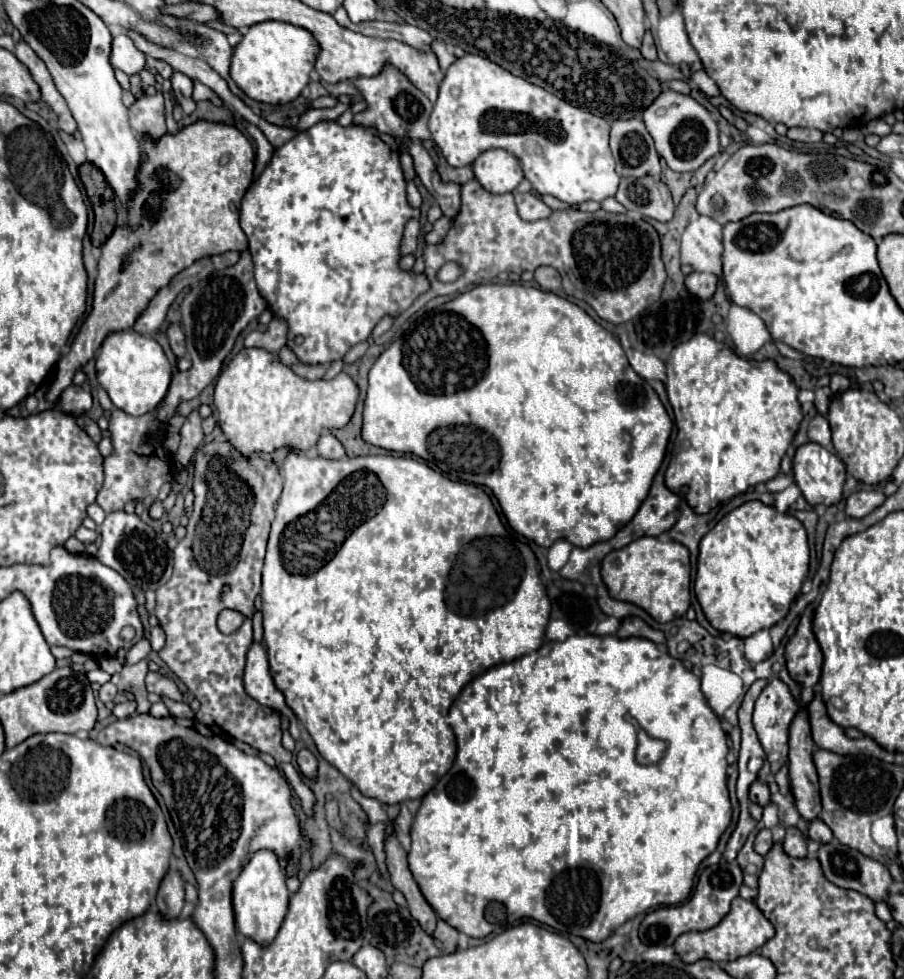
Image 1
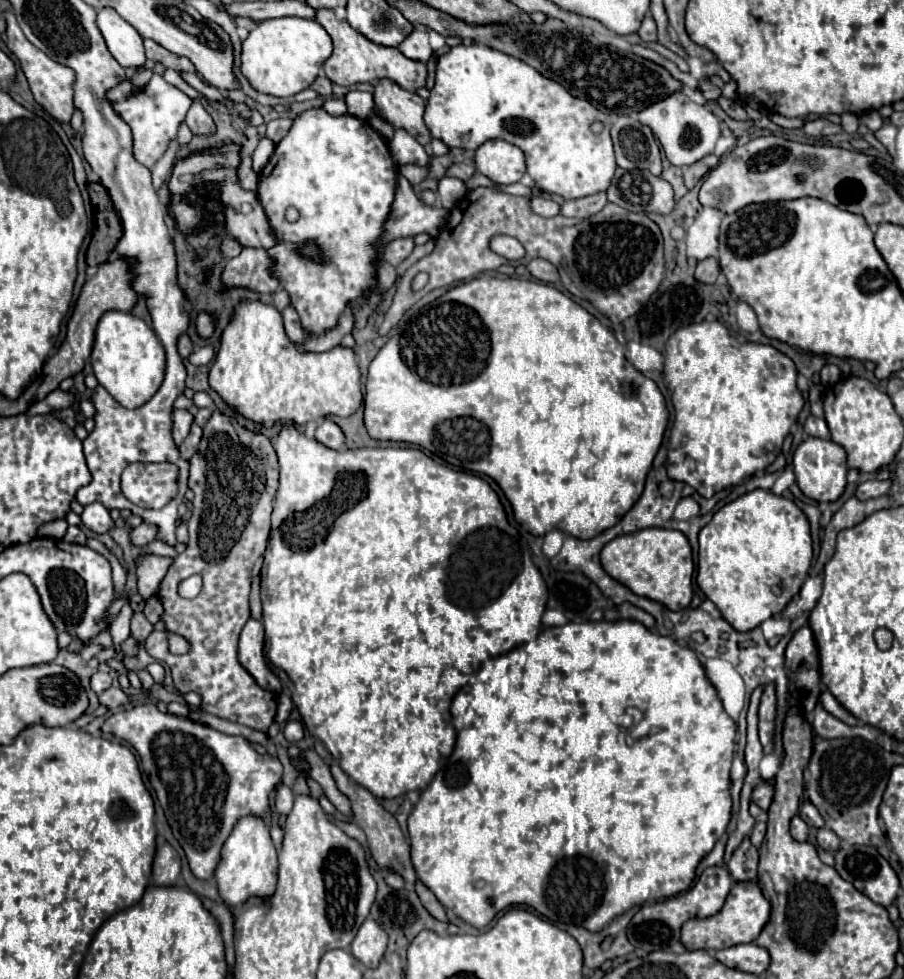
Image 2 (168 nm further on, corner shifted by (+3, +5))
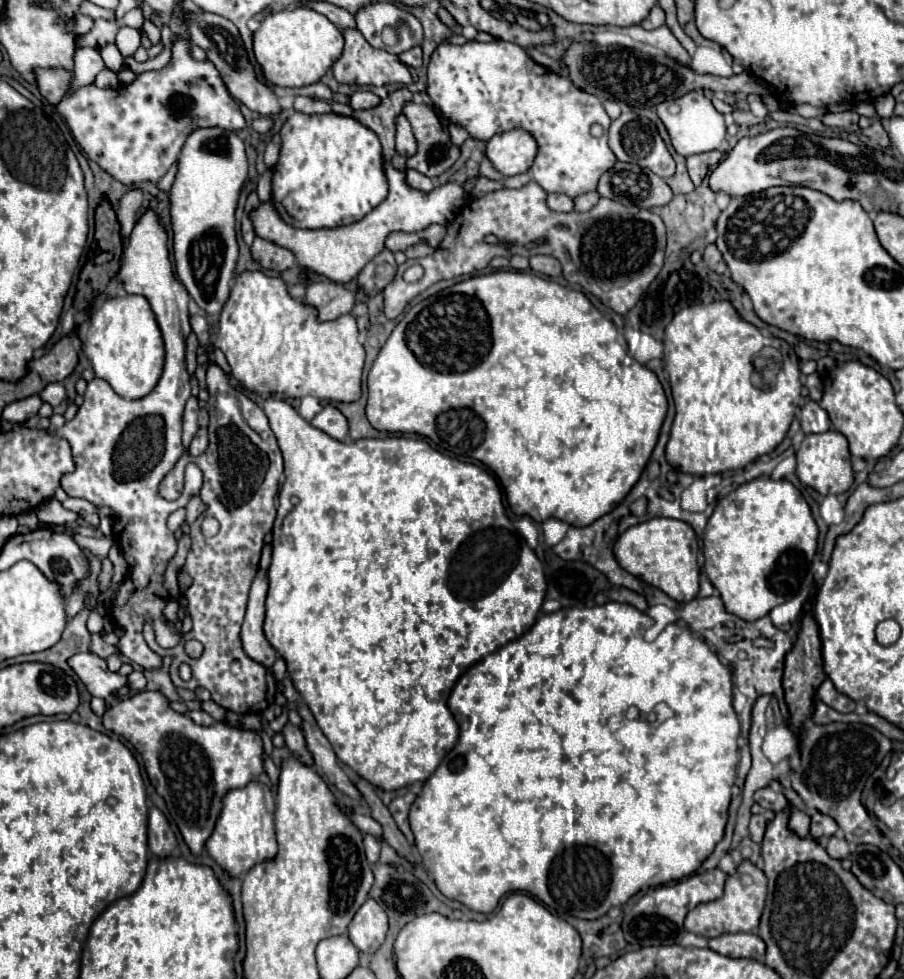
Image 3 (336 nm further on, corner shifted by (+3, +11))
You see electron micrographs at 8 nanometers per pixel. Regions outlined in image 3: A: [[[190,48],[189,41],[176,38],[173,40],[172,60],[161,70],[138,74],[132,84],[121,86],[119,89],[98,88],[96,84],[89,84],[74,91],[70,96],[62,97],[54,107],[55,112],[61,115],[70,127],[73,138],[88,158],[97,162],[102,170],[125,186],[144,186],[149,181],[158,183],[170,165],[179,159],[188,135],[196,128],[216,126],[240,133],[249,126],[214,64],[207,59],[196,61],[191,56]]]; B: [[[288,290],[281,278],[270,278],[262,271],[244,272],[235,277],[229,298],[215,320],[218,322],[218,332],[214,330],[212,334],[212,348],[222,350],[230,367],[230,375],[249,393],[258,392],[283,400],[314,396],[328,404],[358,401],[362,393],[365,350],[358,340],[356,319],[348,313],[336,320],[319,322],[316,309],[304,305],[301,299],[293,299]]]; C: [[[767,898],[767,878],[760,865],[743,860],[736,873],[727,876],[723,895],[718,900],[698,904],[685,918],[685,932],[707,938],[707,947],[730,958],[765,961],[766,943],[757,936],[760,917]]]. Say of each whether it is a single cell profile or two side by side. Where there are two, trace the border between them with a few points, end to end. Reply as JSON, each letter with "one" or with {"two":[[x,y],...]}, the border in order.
{"A":"one","B":"one","C":{"two":[[755,932],[728,932],[708,939]]}}

